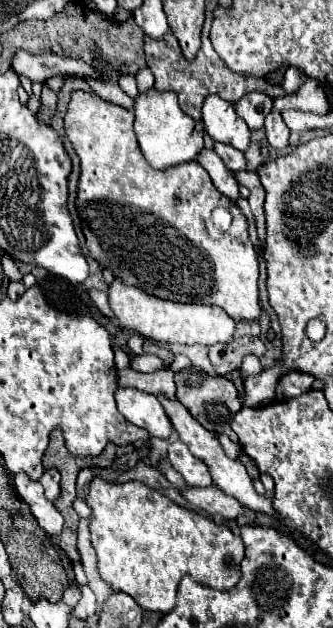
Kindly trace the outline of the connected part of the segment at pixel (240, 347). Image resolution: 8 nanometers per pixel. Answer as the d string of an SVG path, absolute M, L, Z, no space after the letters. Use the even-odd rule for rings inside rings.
M243 336L239 340L229 340L225 344L213 344L209 346L209 360L217 374L227 376L233 370L239 370L243 364L243 358L249 354L255 354L259 360L265 354L265 344L261 338Z

